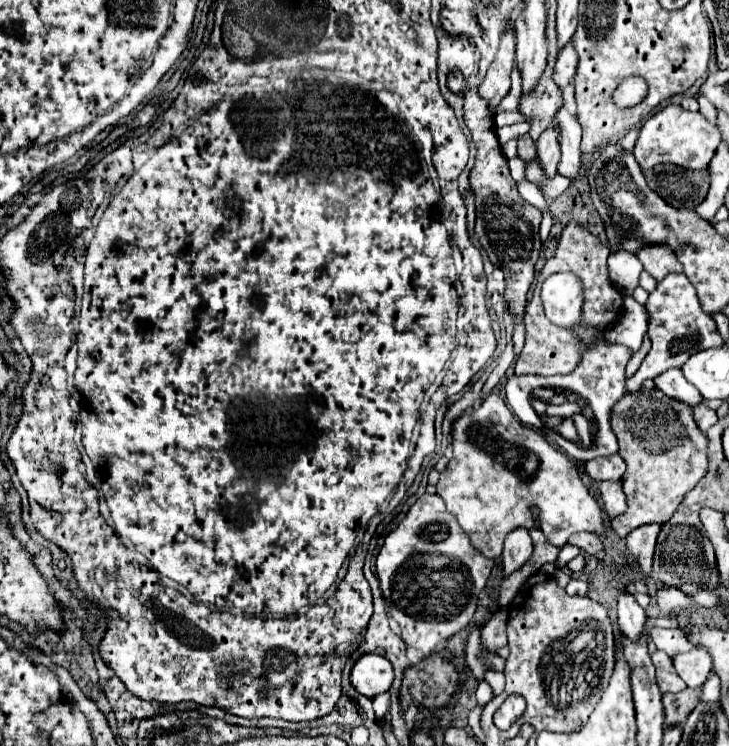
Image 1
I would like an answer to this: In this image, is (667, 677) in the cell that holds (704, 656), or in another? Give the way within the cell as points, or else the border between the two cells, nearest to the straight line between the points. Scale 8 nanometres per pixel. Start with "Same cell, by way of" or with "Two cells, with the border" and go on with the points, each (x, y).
Two cells, with the border (672, 658), (674, 667), (676, 668), (678, 675), (686, 682), (687, 686)

